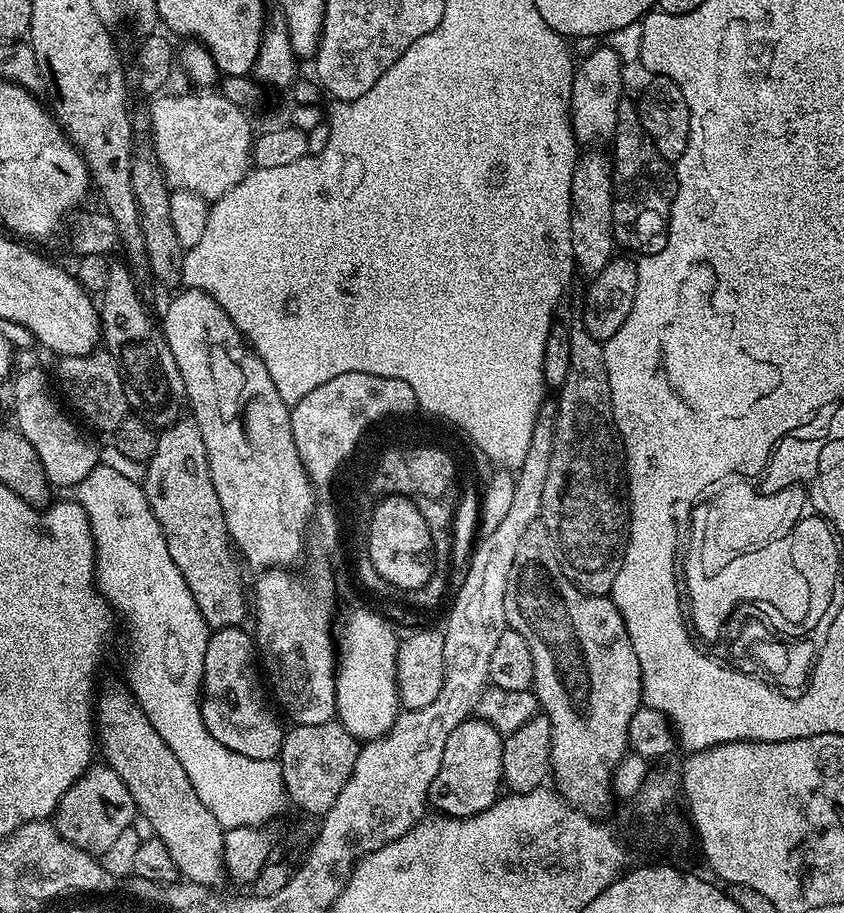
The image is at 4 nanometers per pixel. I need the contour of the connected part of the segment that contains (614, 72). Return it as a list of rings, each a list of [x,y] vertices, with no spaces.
[[[597,46],[580,61],[572,73],[572,93],[567,100],[568,111],[572,114],[572,133],[576,136],[577,145],[604,146],[611,141],[618,122],[618,102],[625,95],[626,68],[618,53],[609,46]]]

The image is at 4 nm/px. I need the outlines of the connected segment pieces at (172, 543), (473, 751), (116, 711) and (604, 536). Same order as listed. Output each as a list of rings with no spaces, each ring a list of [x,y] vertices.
[[[181,418],[163,429],[156,440],[157,449],[146,463],[142,487],[154,518],[158,518],[166,550],[174,566],[182,570],[182,578],[186,578],[186,586],[190,586],[190,594],[194,594],[194,602],[198,602],[198,610],[202,610],[209,629],[239,628],[245,623],[244,615],[249,615],[250,600],[244,597],[242,564],[228,537],[214,478],[210,478],[202,430],[196,419]]]
[[[469,718],[446,738],[446,750],[442,750],[442,766],[430,782],[427,803],[436,807],[437,813],[453,818],[473,816],[489,808],[502,792],[502,746],[504,736],[479,718]]]
[[[127,687],[108,688],[104,693],[97,695],[94,700],[94,736],[98,741],[98,752],[102,755],[103,763],[126,782],[126,790],[130,790],[130,798],[134,798],[139,815],[144,816],[146,823],[152,827],[151,835],[170,850],[170,858],[174,858],[174,866],[177,873],[185,881],[190,883],[204,884],[208,889],[215,889],[220,883],[225,883],[224,871],[224,845],[225,828],[210,814],[208,807],[198,798],[194,786],[190,786],[190,778],[186,778],[186,770],[182,770],[182,762],[178,762],[174,750],[162,742],[158,730],[146,718],[142,706]]]
[[[581,326],[569,327],[570,334],[570,374],[566,374],[566,382],[558,389],[558,403],[556,404],[556,437],[554,450],[550,454],[550,470],[546,470],[546,486],[542,486],[542,510],[540,519],[548,527],[548,534],[552,537],[553,545],[560,557],[560,565],[564,567],[564,577],[571,582],[579,592],[587,596],[608,596],[614,586],[614,578],[618,578],[618,570],[622,566],[624,551],[628,545],[628,501],[626,499],[626,484],[622,479],[625,471],[624,446],[620,442],[620,432],[614,422],[612,413],[612,399],[610,398],[610,374],[606,366],[604,344],[596,341]]]

